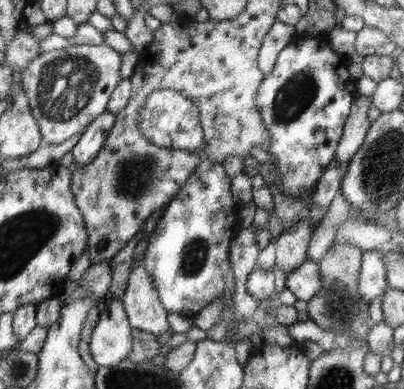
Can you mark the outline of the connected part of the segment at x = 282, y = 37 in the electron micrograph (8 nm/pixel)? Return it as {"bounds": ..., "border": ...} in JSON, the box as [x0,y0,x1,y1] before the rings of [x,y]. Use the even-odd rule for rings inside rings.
{"bounds":[257,20,297,75],"border":[[[279,20],[270,26],[270,31],[268,31],[268,35],[263,39],[257,58],[258,68],[264,75],[270,74],[274,70],[278,54],[290,44],[297,34],[294,26],[284,24]]]}

